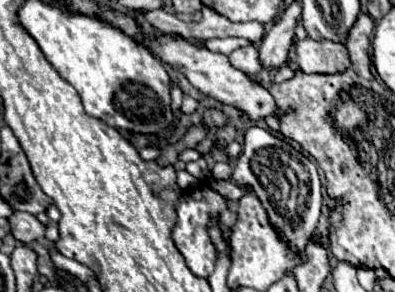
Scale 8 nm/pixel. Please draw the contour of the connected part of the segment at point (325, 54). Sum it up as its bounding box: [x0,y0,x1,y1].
[295,40,349,74]

